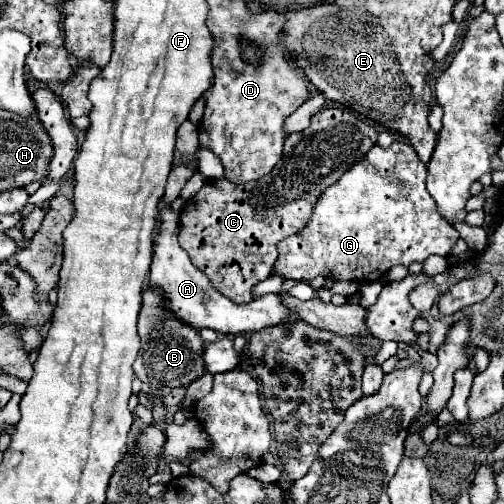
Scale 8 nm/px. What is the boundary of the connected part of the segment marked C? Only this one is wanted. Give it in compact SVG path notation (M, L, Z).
M322 108L318 114L312 116L312 124L306 130L290 134L286 138L280 166L276 164L274 170L264 178L260 178L258 182L234 184L226 178L206 180L206 184L184 204L180 212L180 234L178 234L180 246L190 254L194 266L198 266L204 274L208 274L214 286L222 290L222 294L226 294L232 302L236 304L250 302L252 288L258 282L266 280L274 268L274 262L278 258L276 242L302 230L302 226L310 220L310 214L322 192L334 182L338 182L338 178L346 170L350 170L354 162L360 162L366 156L366 152L374 146L376 136L378 130L366 116L350 108Z

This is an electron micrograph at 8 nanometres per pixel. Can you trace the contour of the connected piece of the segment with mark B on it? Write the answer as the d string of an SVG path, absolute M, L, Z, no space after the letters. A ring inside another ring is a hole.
M146 288L142 294L142 310L138 316L138 336L142 340L142 348L134 362L134 372L144 384L154 390L188 386L188 382L204 374L204 342L198 332L186 328L180 320L174 320L174 316L164 310L162 296L158 294L160 292L154 288Z

